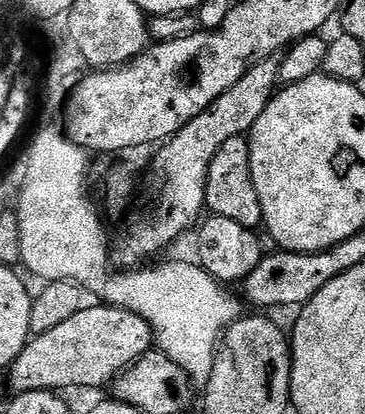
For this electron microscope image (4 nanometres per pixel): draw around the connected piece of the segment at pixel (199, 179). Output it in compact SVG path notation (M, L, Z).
M272 53L253 62L251 68L229 91L223 92L206 111L192 117L190 123L155 150L157 153L150 165L148 185L156 207L151 209L148 223L140 217L129 227L127 235L113 240L109 260L115 268L128 271L149 262L146 260L180 238L193 224L193 227L197 224L196 219L206 207L206 176L209 174L210 160L227 140L251 132L254 123L277 92L281 59L280 53Z

